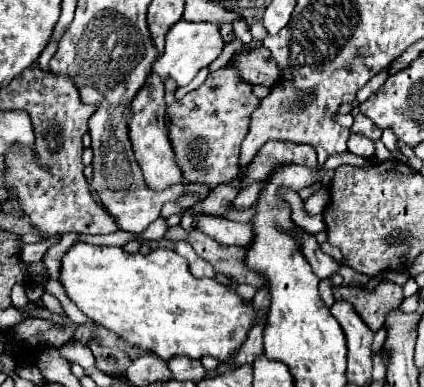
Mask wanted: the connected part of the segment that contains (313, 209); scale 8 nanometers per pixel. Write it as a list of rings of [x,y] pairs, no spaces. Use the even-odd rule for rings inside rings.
[[[321,189],[321,191],[317,191],[317,193],[313,193],[311,197],[305,199],[305,209],[307,209],[307,213],[317,215],[317,213],[325,211],[327,203],[329,203],[329,191]]]

